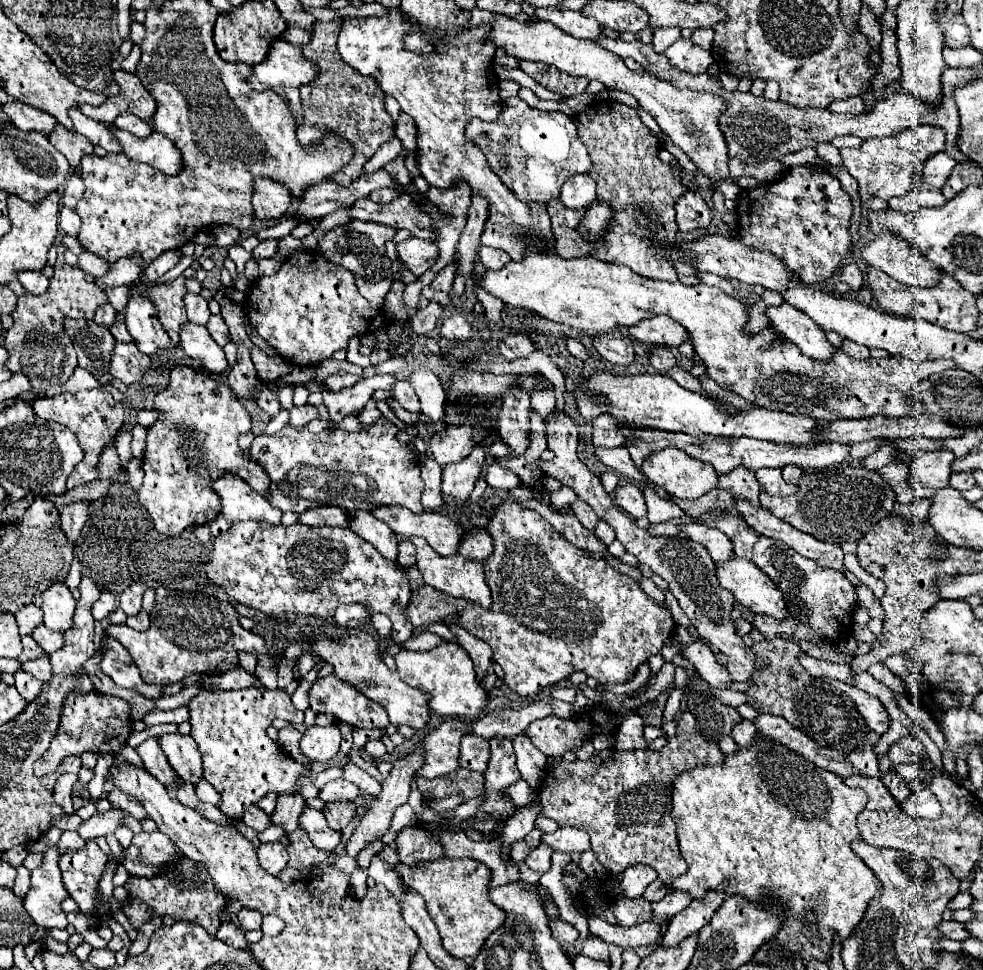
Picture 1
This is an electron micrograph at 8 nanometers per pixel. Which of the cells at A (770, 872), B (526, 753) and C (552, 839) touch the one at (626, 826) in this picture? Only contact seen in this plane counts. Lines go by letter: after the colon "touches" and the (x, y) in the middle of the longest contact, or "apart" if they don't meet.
A: touches (673, 820)
B: touches (543, 778)
C: touches (581, 829)

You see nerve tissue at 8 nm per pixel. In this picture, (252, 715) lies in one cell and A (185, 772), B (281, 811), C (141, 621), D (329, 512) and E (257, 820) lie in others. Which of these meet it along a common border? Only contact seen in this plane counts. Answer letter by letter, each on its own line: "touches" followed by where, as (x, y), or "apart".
A: touches (201, 754)
B: touches (286, 792)
C: apart
D: apart
E: touches (247, 808)

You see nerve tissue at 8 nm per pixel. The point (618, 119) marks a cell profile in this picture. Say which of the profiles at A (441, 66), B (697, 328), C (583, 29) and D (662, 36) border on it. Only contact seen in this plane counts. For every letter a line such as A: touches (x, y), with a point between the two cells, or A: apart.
A: touches (550, 227)
B: touches (608, 262)
C: apart
D: apart

